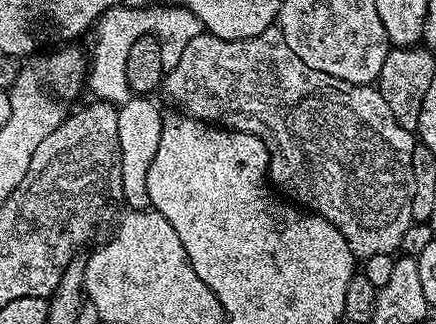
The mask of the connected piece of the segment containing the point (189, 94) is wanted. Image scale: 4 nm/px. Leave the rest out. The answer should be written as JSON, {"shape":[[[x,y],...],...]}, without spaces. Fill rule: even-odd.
{"shape":[[[275,25],[247,39],[221,39],[209,33],[192,37],[176,69],[165,72],[164,91],[165,87],[167,97],[179,112],[260,137],[268,149],[271,184],[287,200],[332,221],[344,233],[355,260],[365,261],[401,248],[404,232],[414,222],[412,153],[416,135],[392,117],[392,109],[388,109],[388,101],[384,101],[377,86],[340,81],[340,77],[328,77],[320,69],[308,69],[288,49],[284,33]]]}

